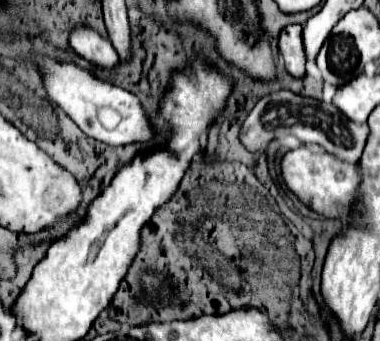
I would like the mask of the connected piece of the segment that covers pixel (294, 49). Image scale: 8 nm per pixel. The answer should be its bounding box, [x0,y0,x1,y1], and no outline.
[278,24,306,78]

